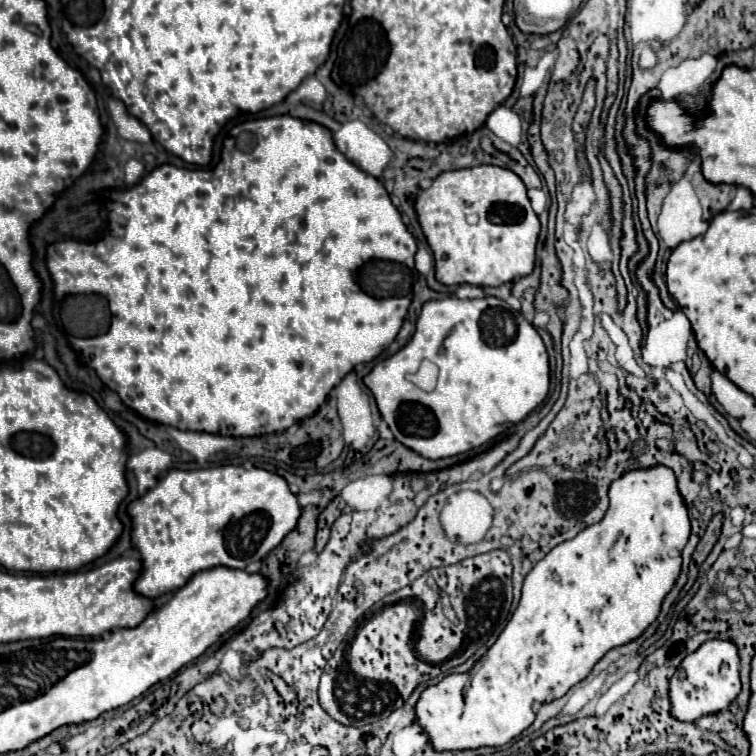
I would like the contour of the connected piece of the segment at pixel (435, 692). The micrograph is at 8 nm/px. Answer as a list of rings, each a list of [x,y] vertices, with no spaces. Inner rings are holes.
[[[652,466],[652,468],[640,468],[640,470],[630,470],[628,474],[624,474],[622,478],[618,478],[616,482],[612,482],[610,490],[610,508],[604,514],[604,518],[598,524],[592,524],[590,528],[584,528],[582,532],[578,532],[572,540],[566,540],[558,546],[554,546],[524,578],[522,584],[522,598],[518,608],[514,610],[510,622],[506,624],[506,628],[502,630],[502,634],[498,636],[498,640],[488,648],[488,652],[476,660],[476,664],[464,672],[464,674],[450,674],[444,680],[440,680],[434,686],[428,686],[418,702],[416,702],[416,724],[422,726],[422,732],[428,736],[430,744],[434,750],[442,752],[442,750],[474,750],[474,748],[482,748],[482,746],[502,746],[506,742],[510,742],[514,736],[522,734],[532,722],[534,722],[534,712],[532,712],[532,704],[534,702],[552,702],[554,698],[564,696],[574,684],[578,684],[580,680],[584,680],[590,670],[594,668],[594,664],[612,648],[618,648],[622,644],[628,644],[632,640],[636,640],[660,614],[660,606],[662,600],[666,598],[666,594],[674,588],[678,576],[680,576],[680,568],[682,568],[682,548],[686,546],[688,538],[690,538],[690,518],[688,518],[688,508],[686,502],[678,490],[676,484],[676,476],[670,468],[666,466]]]

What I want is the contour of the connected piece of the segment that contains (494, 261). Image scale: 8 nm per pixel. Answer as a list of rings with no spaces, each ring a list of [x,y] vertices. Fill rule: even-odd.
[[[480,164],[474,168],[442,172],[428,190],[420,192],[416,200],[416,212],[436,260],[436,278],[446,286],[454,284],[500,286],[512,282],[518,276],[526,276],[534,270],[540,220],[530,206],[524,182],[520,180],[518,174],[514,174],[508,168]]]

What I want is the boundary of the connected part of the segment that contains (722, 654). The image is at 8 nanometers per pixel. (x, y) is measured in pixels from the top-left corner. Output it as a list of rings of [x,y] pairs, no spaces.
[[[708,640],[696,652],[686,656],[676,668],[670,680],[672,716],[682,722],[694,722],[696,718],[712,712],[722,712],[740,694],[740,654],[732,640]]]

